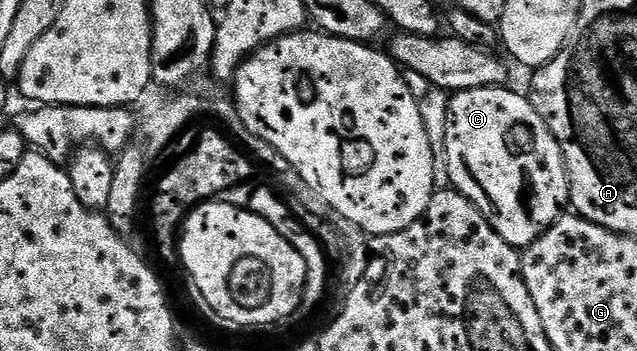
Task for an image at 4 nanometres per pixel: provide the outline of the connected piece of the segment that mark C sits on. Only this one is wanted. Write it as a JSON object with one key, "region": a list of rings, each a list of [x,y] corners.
{"region":[[[512,87],[471,89],[470,91],[451,94],[448,103],[446,163],[450,167],[451,188],[466,199],[470,199],[470,203],[474,203],[474,207],[478,207],[478,211],[482,211],[482,215],[488,220],[490,227],[494,227],[494,231],[498,231],[498,235],[502,235],[502,239],[506,239],[506,243],[510,243],[518,251],[527,249],[530,243],[537,241],[562,216],[570,201],[568,196],[568,168],[564,162],[562,147],[558,143],[558,139],[554,139],[554,135],[550,131],[550,127],[546,127],[542,115],[538,115],[538,111],[534,111],[531,100],[525,94],[523,97],[522,94],[515,93]]]}

